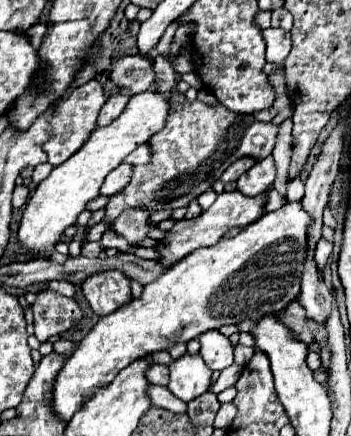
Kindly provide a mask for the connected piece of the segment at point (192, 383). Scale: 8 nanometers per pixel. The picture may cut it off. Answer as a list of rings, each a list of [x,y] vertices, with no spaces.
[[[184,354],[182,358],[170,364],[168,390],[176,398],[190,402],[210,388],[210,376],[212,376],[212,370],[204,364],[200,354],[196,356]]]

